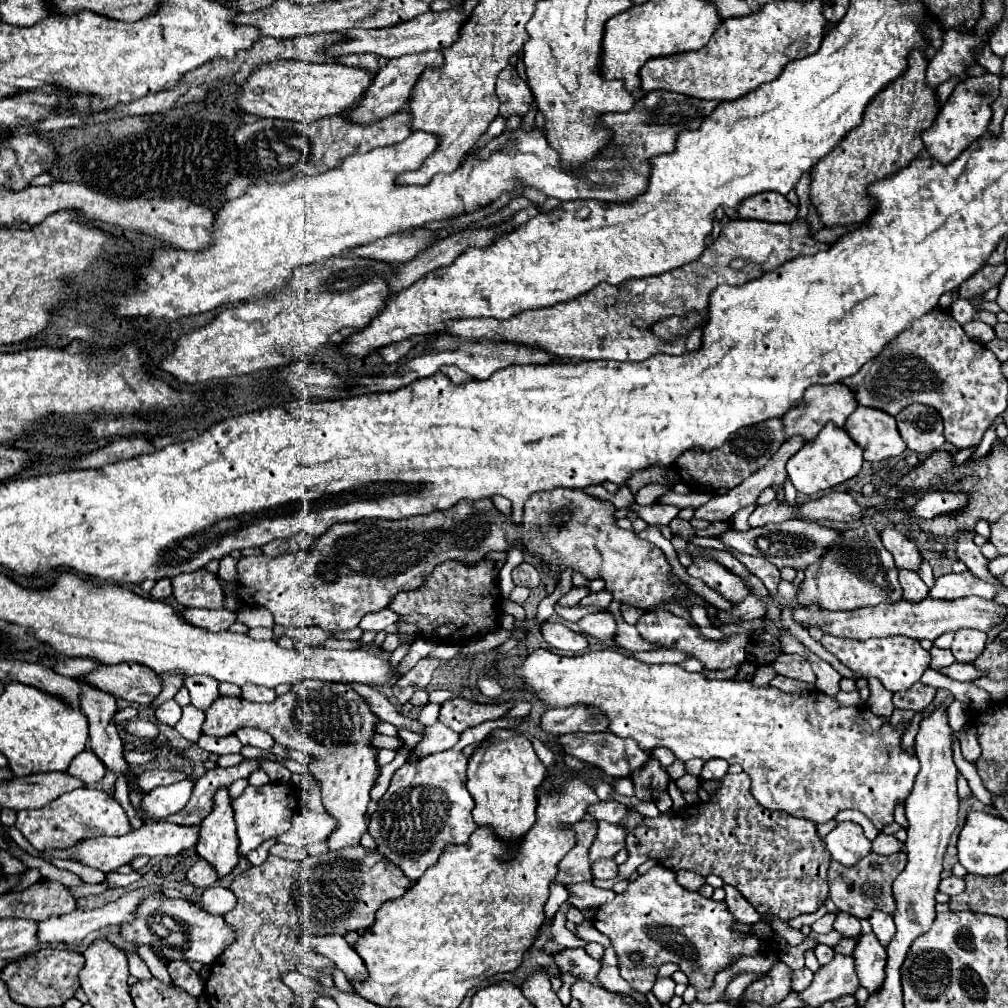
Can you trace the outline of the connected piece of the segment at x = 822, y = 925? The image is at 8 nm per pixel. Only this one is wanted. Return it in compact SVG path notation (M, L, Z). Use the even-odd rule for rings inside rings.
M837 909L834 913L827 913L822 918L818 919L810 927L812 931L819 934L827 934L833 930L833 923L836 919L836 914L839 912Z

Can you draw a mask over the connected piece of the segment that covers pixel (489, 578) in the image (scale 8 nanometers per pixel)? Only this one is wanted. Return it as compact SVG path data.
M482 558L472 566L454 560L438 564L420 588L396 594L388 608L400 616L398 634L404 644L414 642L416 636L442 644L458 644L490 630L498 632L500 602L502 592L496 578L496 564L494 560Z

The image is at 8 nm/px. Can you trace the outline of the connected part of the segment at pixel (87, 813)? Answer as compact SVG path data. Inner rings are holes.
M78 788L58 796L54 802L38 808L38 810L18 810L16 824L22 836L38 850L52 850L52 848L72 848L74 844L98 838L98 836L124 836L130 832L130 824L122 806L102 790L92 788Z

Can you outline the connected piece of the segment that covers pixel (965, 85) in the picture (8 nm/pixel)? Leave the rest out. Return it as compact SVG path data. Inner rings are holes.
M984 74L960 82L948 102L940 108L934 124L922 132L922 140L930 156L938 158L942 164L948 164L958 158L960 152L964 152L972 142L982 138L992 118L992 102L996 100L996 94L1000 94L1000 76Z

